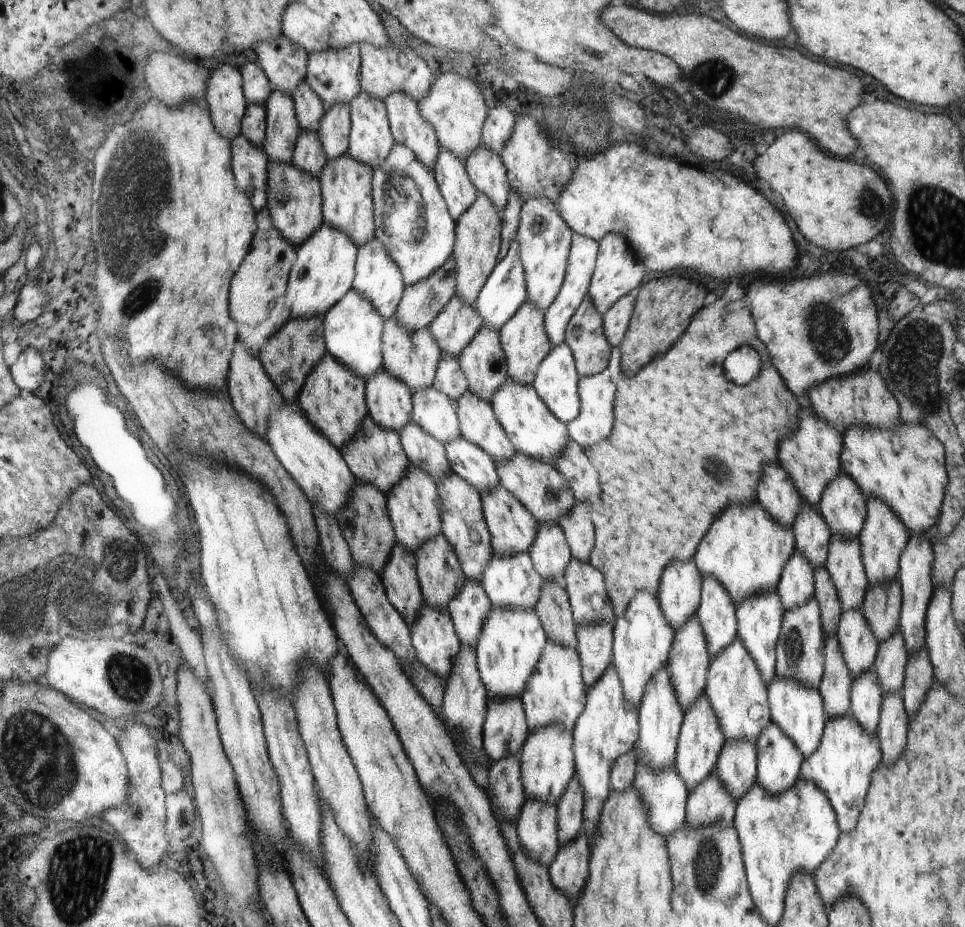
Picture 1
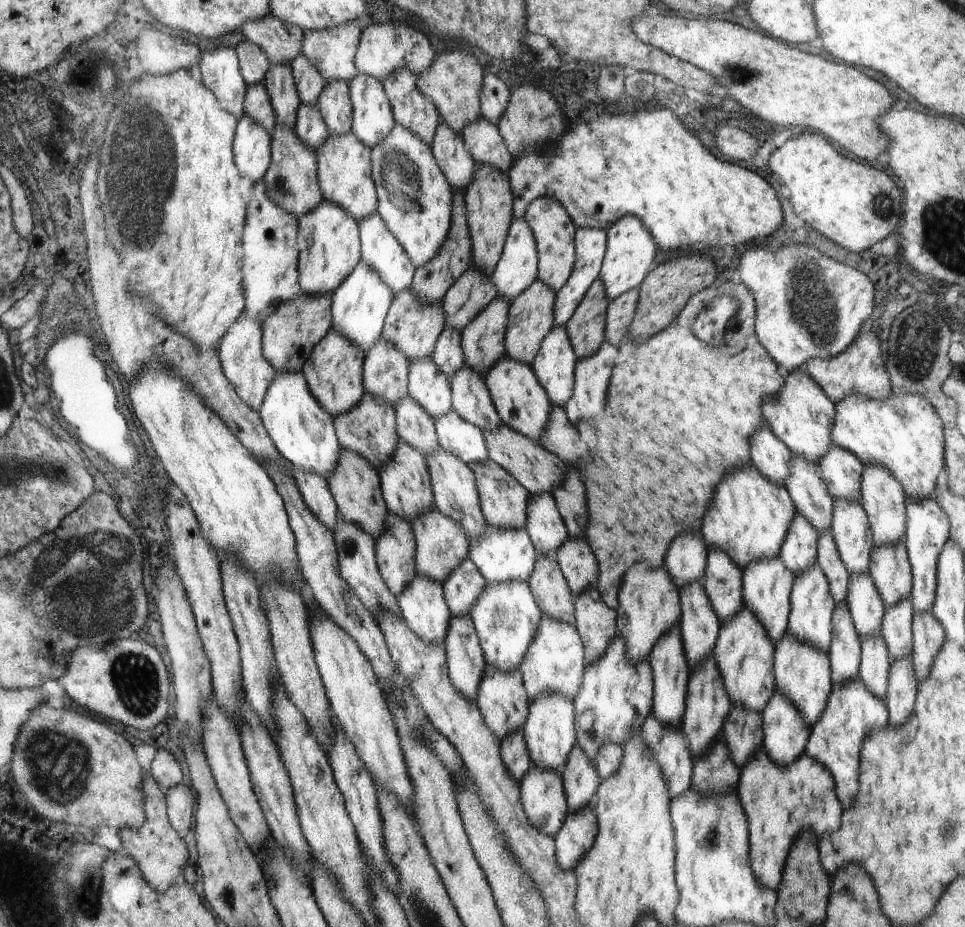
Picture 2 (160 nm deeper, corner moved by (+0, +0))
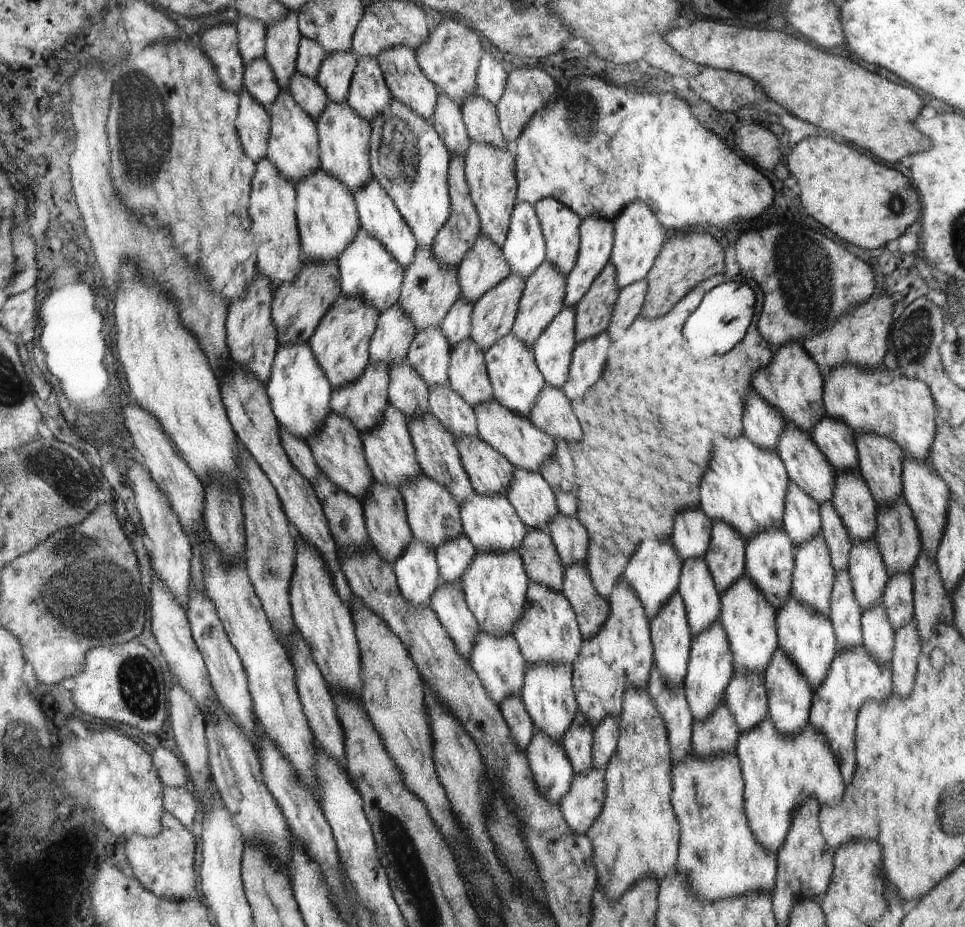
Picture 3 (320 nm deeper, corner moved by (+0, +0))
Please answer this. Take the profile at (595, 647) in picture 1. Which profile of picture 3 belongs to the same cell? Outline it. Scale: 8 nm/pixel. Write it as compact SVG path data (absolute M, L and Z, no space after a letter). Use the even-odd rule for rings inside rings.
M585 562L565 566L561 591L574 611L583 638L594 636L608 616L609 604L592 586Z

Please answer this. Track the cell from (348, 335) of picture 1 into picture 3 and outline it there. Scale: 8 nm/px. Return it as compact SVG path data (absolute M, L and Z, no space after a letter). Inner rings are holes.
M361 226L360 232L355 236L351 246L343 252L338 260L342 292L360 297L373 304L380 314L388 307L394 306L399 300L399 292L403 288L403 279L406 277L406 269L392 256L391 252L366 229Z

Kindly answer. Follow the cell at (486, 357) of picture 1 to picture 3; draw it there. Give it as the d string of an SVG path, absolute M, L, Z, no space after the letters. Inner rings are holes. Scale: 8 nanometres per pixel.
M511 273L473 304L469 336L479 344L483 353L511 332L515 316L519 314L524 287L525 278Z

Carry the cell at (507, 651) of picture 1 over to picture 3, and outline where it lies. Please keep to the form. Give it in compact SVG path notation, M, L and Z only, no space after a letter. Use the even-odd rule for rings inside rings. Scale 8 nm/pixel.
M518 551L476 552L461 583L468 608L477 618L480 631L494 636L510 635L514 631L526 604L529 583Z

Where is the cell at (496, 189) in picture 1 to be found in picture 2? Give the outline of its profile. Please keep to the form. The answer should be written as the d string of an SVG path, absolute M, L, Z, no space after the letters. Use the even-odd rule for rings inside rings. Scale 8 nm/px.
M481 117L476 122L466 124L461 135L476 165L492 165L507 174L514 161L513 156L493 122Z

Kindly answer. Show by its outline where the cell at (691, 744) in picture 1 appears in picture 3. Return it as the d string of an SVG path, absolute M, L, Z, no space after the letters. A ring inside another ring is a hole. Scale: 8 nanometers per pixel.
M718 618L706 631L691 640L689 663L683 680L684 695L687 698L693 718L704 720L711 718L724 702L725 690L735 670L734 656L731 651L727 631Z

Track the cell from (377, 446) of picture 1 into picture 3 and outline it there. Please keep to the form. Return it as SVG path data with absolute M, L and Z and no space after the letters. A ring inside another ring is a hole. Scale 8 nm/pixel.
M386 361L370 363L366 372L346 387L336 387L331 395L331 410L348 417L362 434L374 431L384 423L384 412L390 402L390 368Z

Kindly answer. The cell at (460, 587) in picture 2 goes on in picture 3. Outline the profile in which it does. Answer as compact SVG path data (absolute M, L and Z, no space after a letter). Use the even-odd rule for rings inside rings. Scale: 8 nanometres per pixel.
M465 534L438 547L435 550L435 557L442 582L461 582L475 556L475 545Z

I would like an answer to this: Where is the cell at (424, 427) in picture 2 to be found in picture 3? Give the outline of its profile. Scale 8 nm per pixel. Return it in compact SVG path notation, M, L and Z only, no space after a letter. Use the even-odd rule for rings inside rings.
M404 359L390 368L390 402L406 417L426 415L430 410L430 388Z

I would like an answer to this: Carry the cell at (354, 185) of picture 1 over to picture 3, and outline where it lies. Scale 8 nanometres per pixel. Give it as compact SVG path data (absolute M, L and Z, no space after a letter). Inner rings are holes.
M328 100L327 107L322 109L315 124L319 133L321 169L337 176L352 192L366 187L373 178L370 163L371 123L364 120L347 102Z

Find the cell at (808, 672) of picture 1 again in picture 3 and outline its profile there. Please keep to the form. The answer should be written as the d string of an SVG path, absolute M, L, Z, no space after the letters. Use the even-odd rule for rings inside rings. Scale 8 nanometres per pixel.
M822 529L818 530L810 540L799 544L795 559L795 584L792 597L828 617L836 572L831 563L830 549Z

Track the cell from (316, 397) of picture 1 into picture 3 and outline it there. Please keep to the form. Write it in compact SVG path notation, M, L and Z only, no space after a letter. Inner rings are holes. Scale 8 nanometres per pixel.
M341 292L339 300L326 312L311 336L310 344L316 360L327 373L332 388L346 387L366 372L370 364L371 339L378 330L379 316L379 310L372 303L356 295L347 297L344 292Z

